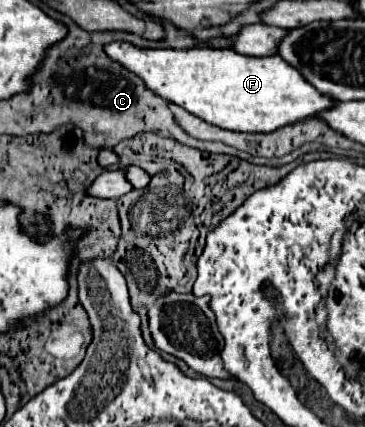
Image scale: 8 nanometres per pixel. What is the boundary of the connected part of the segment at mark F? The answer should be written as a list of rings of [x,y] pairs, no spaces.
[[[128,42],[104,46],[108,58],[142,78],[156,96],[182,106],[194,116],[234,132],[272,132],[302,118],[312,118],[332,106],[332,98],[320,94],[304,76],[274,56],[244,56],[232,48],[138,48]]]

